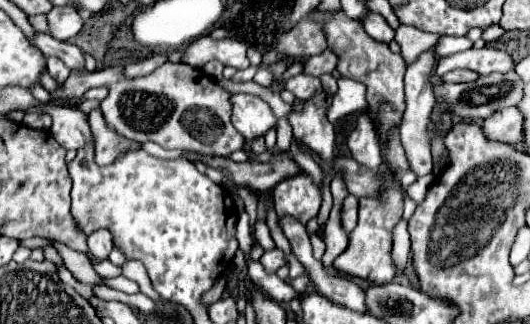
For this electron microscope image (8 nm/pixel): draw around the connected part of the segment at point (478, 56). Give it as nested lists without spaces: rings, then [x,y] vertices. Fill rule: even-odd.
[[[482,47],[438,59],[438,79],[442,79],[442,75],[452,69],[472,69],[478,75],[488,75],[494,71],[508,73],[512,71],[512,57],[506,51],[494,47]]]

